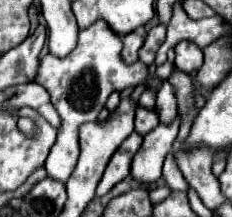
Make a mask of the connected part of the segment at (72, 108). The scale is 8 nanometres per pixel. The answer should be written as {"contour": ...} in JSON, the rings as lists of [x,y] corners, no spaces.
{"contour":[[[104,19],[94,21],[90,27],[82,29],[78,35],[78,45],[68,57],[58,59],[56,55],[48,53],[40,61],[40,69],[36,75],[36,81],[50,93],[52,105],[62,117],[62,127],[58,129],[56,145],[52,147],[48,159],[46,159],[46,171],[50,179],[56,179],[60,183],[66,183],[66,179],[72,175],[80,149],[78,149],[78,127],[86,121],[96,121],[98,113],[106,105],[106,99],[114,91],[124,91],[126,87],[136,87],[144,83],[148,89],[156,89],[162,85],[162,79],[152,77],[148,73],[148,65],[142,61],[126,63],[122,59],[122,35],[116,35],[110,31],[108,23]]]}

